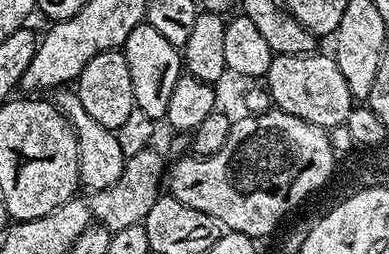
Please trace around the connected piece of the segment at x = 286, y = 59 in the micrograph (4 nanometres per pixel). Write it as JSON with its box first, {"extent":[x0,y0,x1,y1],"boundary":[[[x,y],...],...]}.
{"extent":[266,53,354,126],"boundary":[[[331,53],[273,54],[266,75],[266,91],[275,109],[315,126],[343,126],[354,107],[354,99],[342,71]]]}

